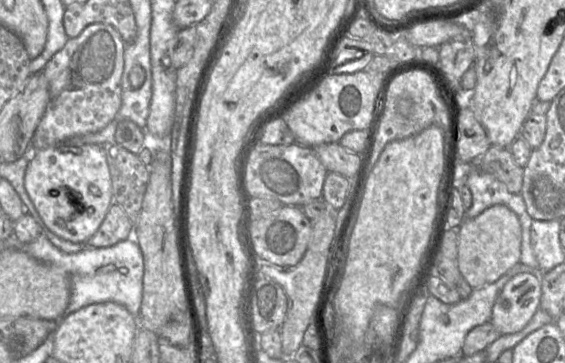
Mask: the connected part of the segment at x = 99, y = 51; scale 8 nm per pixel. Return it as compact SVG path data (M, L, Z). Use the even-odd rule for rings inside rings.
M93 23L85 27L79 36L69 38L64 47L53 55L42 70L48 82L49 102L32 137L33 151L61 145L75 136L98 132L116 118L122 102L125 45L113 26Z

